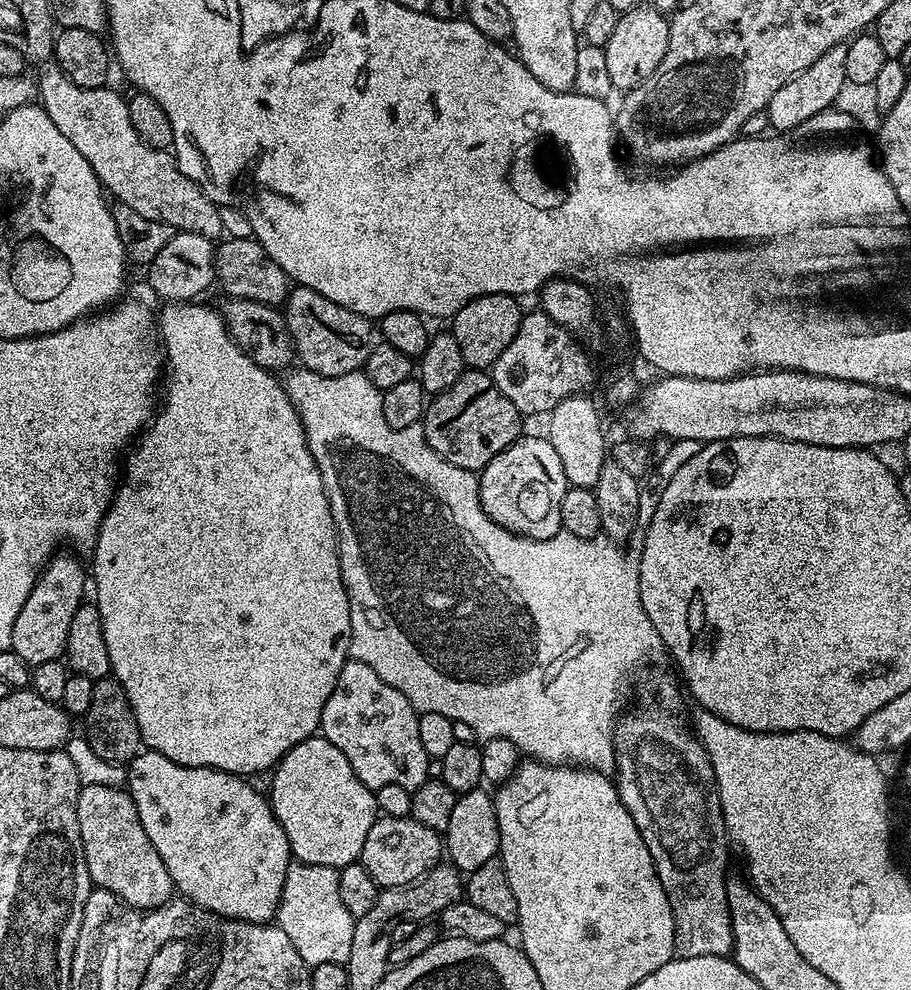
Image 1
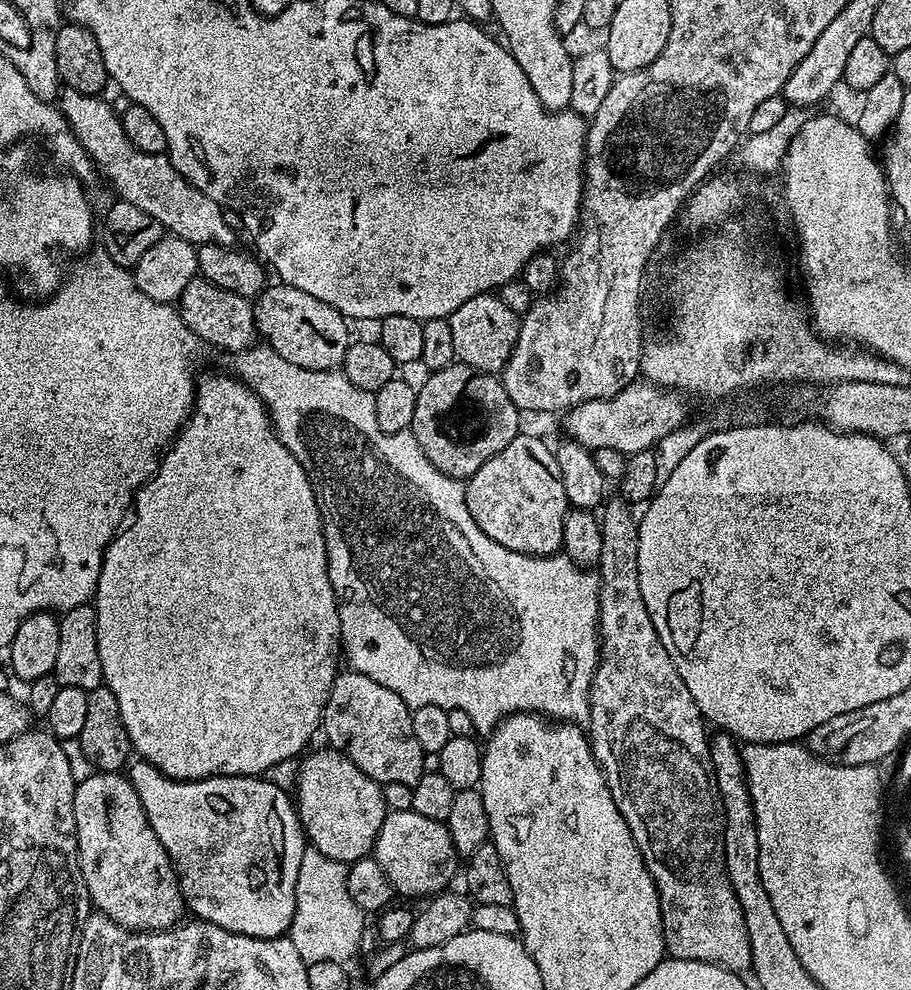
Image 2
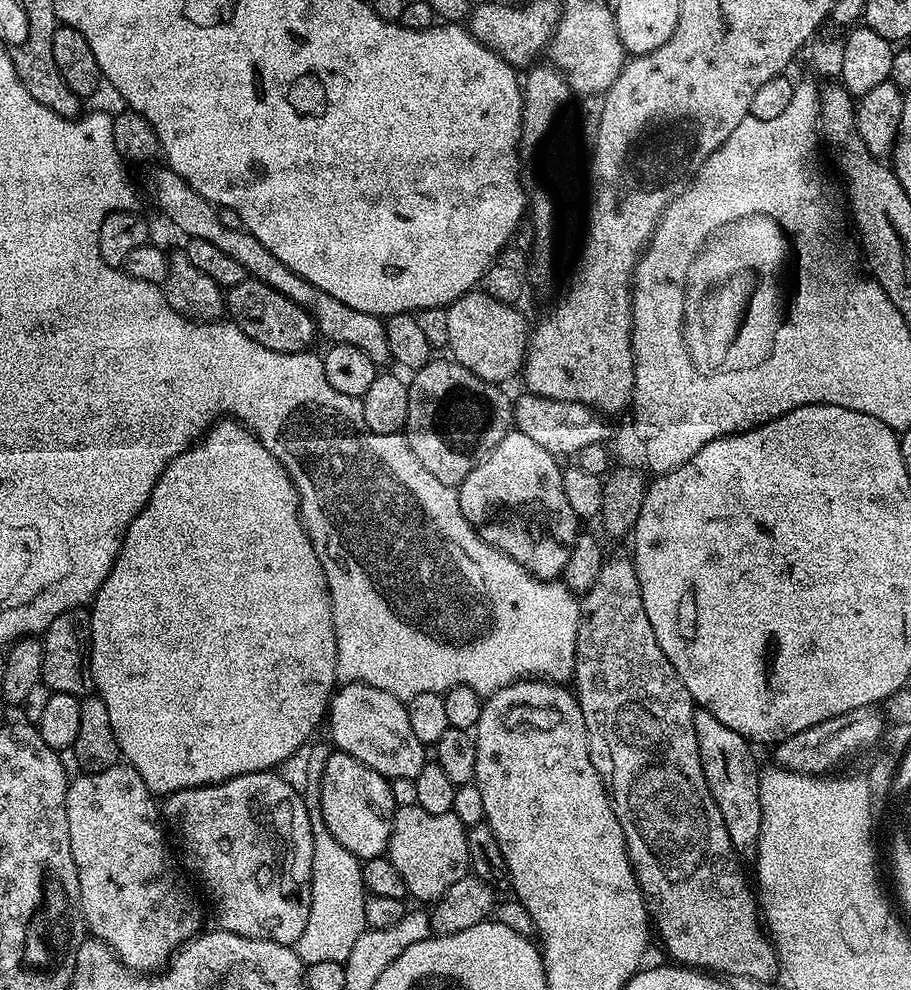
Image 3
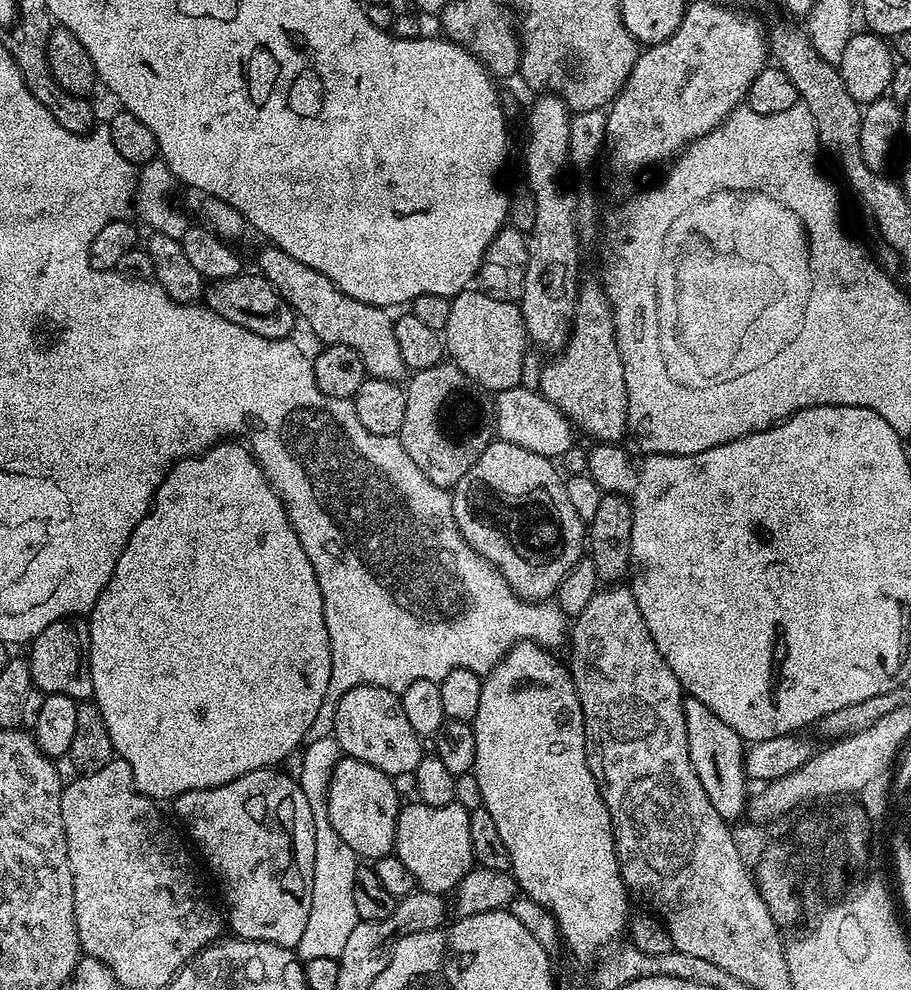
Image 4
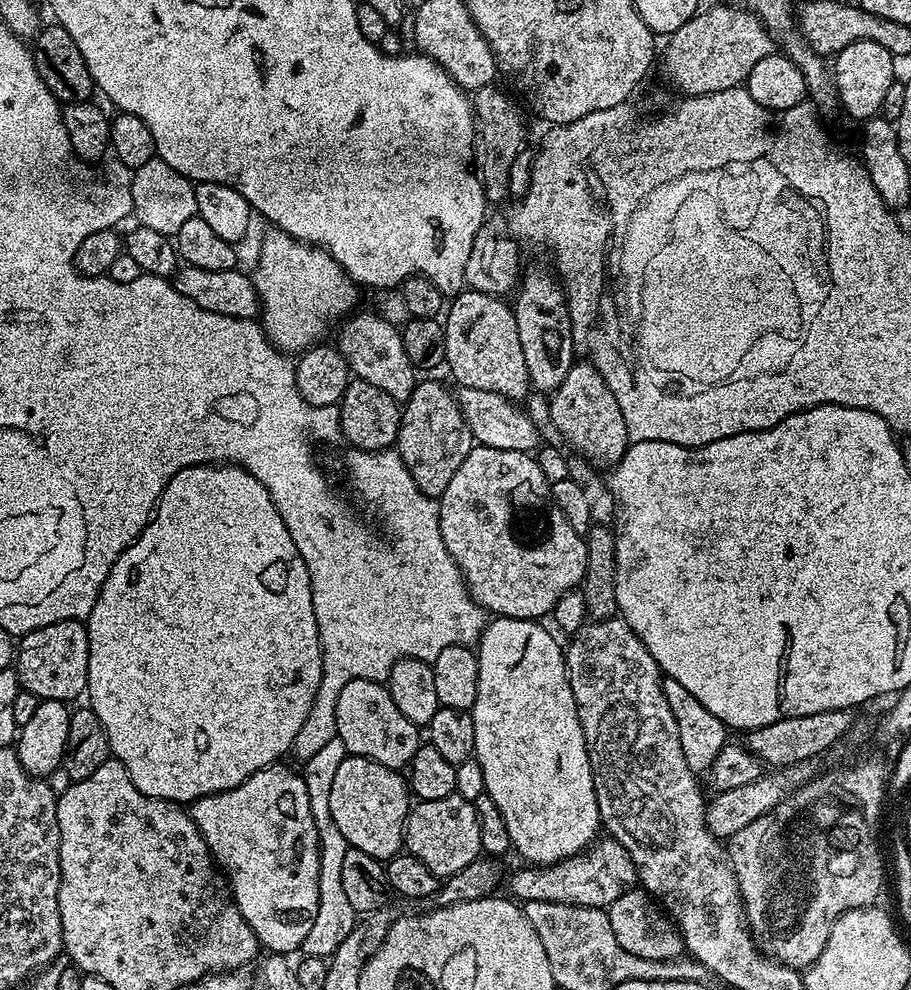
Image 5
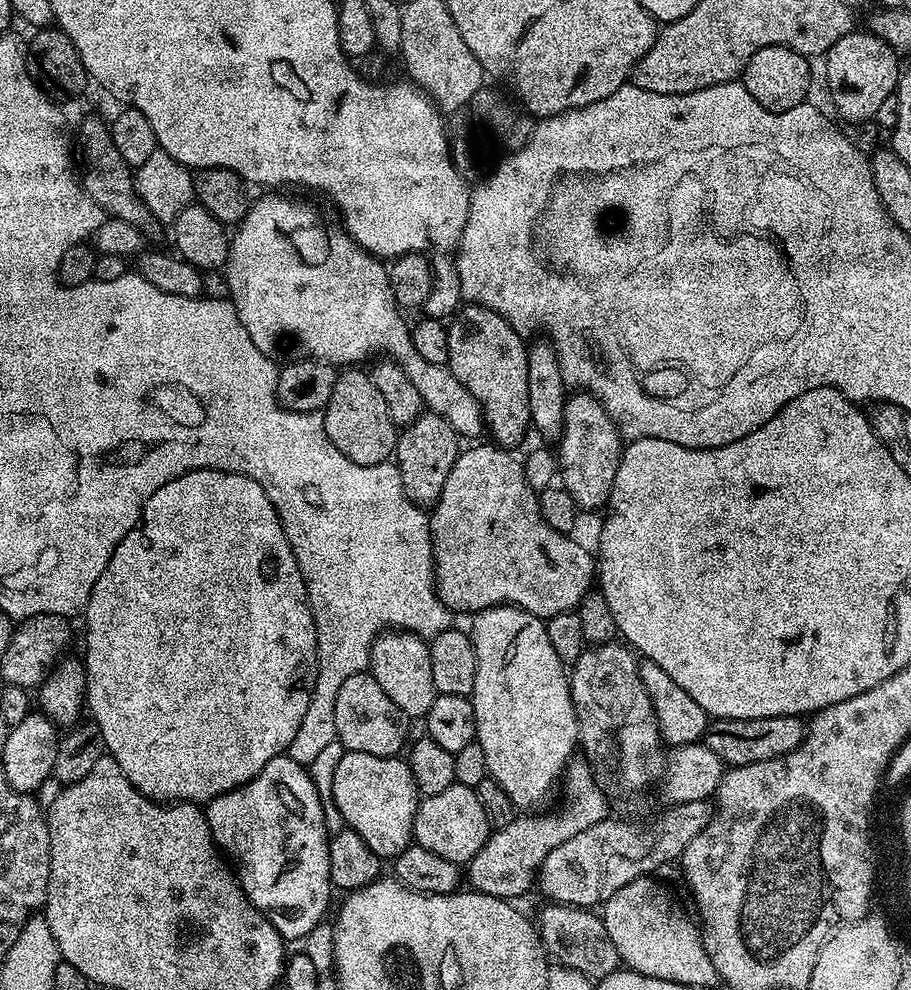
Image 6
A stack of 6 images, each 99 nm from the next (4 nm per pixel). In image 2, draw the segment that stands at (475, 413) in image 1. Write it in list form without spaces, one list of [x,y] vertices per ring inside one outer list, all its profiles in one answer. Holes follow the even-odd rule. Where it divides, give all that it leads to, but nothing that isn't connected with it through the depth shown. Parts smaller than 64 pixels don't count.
[[[453,362],[445,368],[427,373],[428,377],[416,389],[414,418],[410,431],[418,438],[418,446],[434,462],[442,474],[455,480],[467,481],[498,450],[510,446],[515,436],[521,435],[522,413],[510,402],[503,383],[491,372],[479,372],[470,366]]]

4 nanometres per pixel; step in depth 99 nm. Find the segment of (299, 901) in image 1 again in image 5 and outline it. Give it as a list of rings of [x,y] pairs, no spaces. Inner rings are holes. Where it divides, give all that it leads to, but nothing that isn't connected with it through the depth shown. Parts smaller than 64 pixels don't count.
[[[335,734],[314,753],[314,758],[303,761],[302,775],[306,794],[310,798],[310,810],[316,823],[316,833],[320,843],[320,857],[318,858],[318,914],[314,914],[314,926],[310,926],[310,934],[306,934],[302,945],[303,955],[331,957],[332,953],[346,942],[346,938],[358,923],[358,913],[346,898],[342,886],[342,861],[346,858],[348,843],[342,838],[342,830],[334,822],[330,814],[330,790],[338,771],[338,766],[349,756],[342,738]]]

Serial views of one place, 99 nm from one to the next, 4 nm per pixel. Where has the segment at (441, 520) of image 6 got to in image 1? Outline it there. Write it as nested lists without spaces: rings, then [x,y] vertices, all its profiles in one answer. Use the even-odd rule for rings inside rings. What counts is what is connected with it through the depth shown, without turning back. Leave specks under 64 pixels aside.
[[[521,435],[520,439],[514,441],[502,454],[490,458],[488,465],[480,469],[480,501],[482,510],[495,524],[506,530],[515,532],[517,536],[525,536],[531,540],[545,540],[562,530],[560,515],[562,514],[562,498],[569,488],[568,479],[562,470],[562,461],[554,446],[543,435],[528,436]]]

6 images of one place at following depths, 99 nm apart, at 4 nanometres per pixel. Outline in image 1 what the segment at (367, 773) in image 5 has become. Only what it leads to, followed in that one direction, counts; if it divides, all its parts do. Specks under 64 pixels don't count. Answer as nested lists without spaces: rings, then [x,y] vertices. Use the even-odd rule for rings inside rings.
[[[323,734],[298,742],[298,746],[291,748],[280,759],[271,776],[272,812],[278,818],[293,857],[299,863],[330,866],[339,870],[359,861],[362,846],[366,846],[366,834],[370,834],[370,826],[374,826],[378,818],[376,793],[373,789],[366,787],[362,778],[358,778],[358,774],[354,774],[354,766],[346,762],[346,754],[342,754],[342,750],[334,746],[334,742],[327,740]]]

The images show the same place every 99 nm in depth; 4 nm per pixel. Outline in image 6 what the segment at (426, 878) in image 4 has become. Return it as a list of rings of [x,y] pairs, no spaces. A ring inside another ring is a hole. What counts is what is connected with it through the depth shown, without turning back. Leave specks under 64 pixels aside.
[[[455,782],[442,793],[425,796],[417,803],[412,835],[415,843],[422,845],[426,850],[432,850],[434,854],[440,854],[442,858],[464,866],[474,858],[474,854],[478,854],[478,850],[482,850],[482,846],[488,840],[490,835],[488,812],[482,806],[480,795],[477,794],[475,787],[468,787]]]

